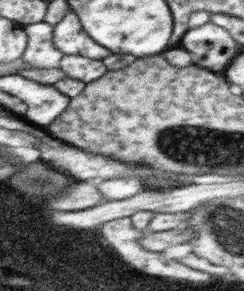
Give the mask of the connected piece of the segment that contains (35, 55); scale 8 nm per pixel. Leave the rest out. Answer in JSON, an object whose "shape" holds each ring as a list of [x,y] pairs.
{"shape":[[[46,21],[24,26],[30,35],[30,46],[24,59],[32,69],[58,69],[66,53],[56,45],[56,25]]]}

